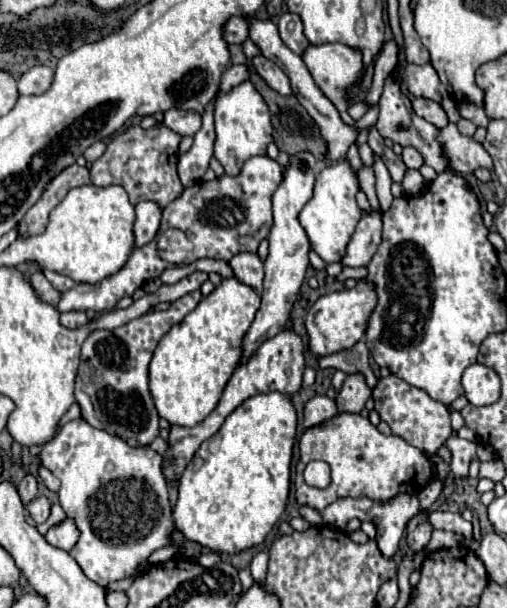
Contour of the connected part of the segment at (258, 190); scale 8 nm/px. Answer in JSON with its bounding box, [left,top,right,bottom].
[159,156,283,262]

